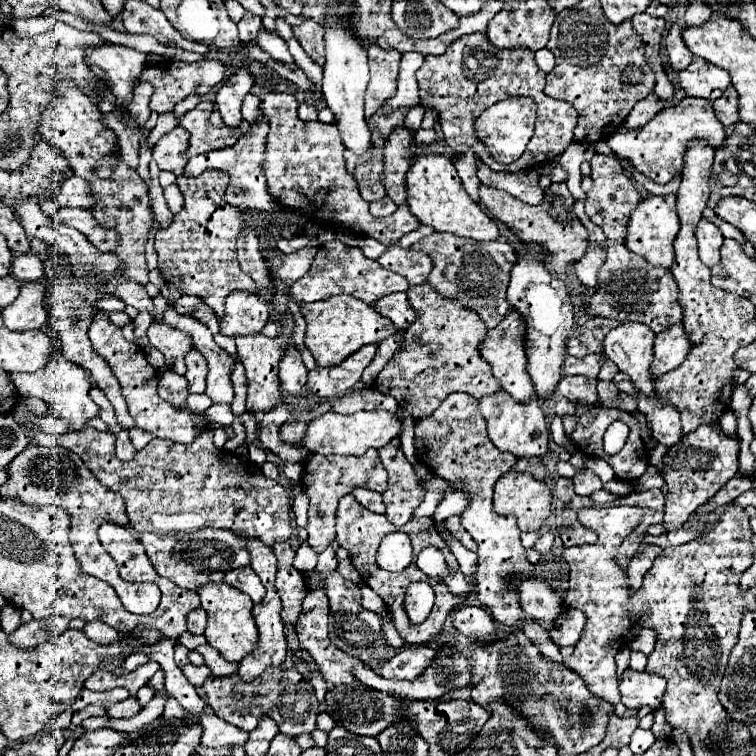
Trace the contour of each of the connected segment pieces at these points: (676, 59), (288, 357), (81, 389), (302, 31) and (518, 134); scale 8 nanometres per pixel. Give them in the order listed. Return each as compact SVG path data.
M673 24L667 38L665 38L665 48L667 48L667 54L669 54L669 62L673 66L673 70L683 70L687 68L691 62L693 62L693 54L687 50L687 46L683 46L683 40L681 40L681 26L679 24Z
M287 346L279 362L281 388L291 396L301 396L307 382L307 368L301 360L301 352L295 346Z
M59 348L51 354L49 364L43 366L41 370L33 372L33 374L11 374L9 378L11 378L11 382L17 388L17 392L23 398L27 398L27 396L43 398L45 404L49 406L49 410L53 410L55 414L59 414L61 418L65 418L73 426L73 430L81 430L83 426L87 426L85 422L89 418L95 418L99 414L99 408L89 398L89 390L91 390L91 378L89 378L89 374L81 366L75 366L73 362L65 360L63 352Z
M305 20L301 26L293 28L293 34L299 40L301 48L313 58L313 62L317 62L319 66L323 66L323 62L325 62L323 28L319 24L315 24L313 20Z
M519 98L489 106L475 122L475 136L487 146L493 160L501 164L515 162L531 140L533 128L521 128Z

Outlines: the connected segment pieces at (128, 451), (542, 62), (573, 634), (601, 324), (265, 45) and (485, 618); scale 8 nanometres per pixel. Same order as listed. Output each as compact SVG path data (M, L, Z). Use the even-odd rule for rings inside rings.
M121 430L117 434L117 456L121 460L131 460L135 456L135 446L131 444L131 438L129 438L129 432L127 430Z
M547 48L535 52L535 60L545 74L549 74L549 72L553 70L553 66L555 66L555 56L553 56L553 52L547 50Z
M567 608L559 614L559 618L553 622L553 628L549 630L551 640L563 648L563 646L575 646L579 640L579 634L585 626L587 618L583 618L583 612Z
M591 318L577 326L567 342L567 354L575 358L583 358L587 354L597 354L603 350L603 338L609 330L619 326L615 320L607 318Z
M261 30L259 36L257 36L257 40L255 40L255 44L259 44L265 52L269 52L269 56L271 56L275 62L285 64L289 70L295 70L295 68L297 68L297 64L295 64L291 52L289 52L285 40L279 38L277 34L271 34L271 32Z
M463 606L451 614L451 622L455 630L463 636L473 636L481 640L495 638L495 622L483 608Z

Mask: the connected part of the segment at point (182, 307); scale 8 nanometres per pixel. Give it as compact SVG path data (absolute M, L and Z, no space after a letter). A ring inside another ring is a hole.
M183 294L179 300L175 300L173 308L177 310L177 314L187 314L189 310L197 308L201 302L203 302L201 298L195 298L195 296L185 296L185 294Z

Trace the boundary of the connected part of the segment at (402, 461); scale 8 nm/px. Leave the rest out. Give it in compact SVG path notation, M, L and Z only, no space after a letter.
M395 438L391 446L383 446L379 456L389 474L389 490L383 494L387 520L395 526L403 526L411 520L413 510L423 502L425 490L417 484L415 470L401 452L399 438Z

